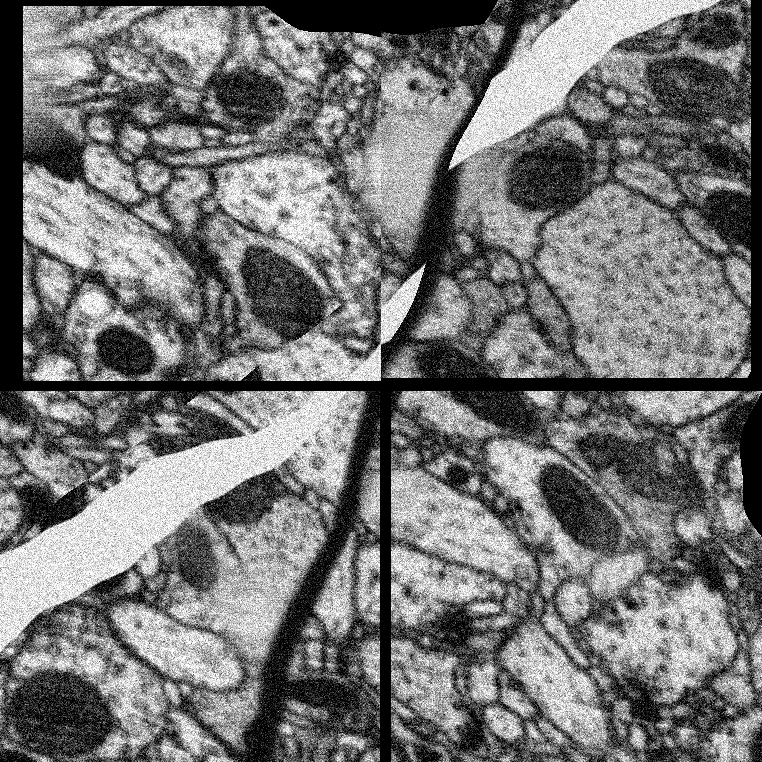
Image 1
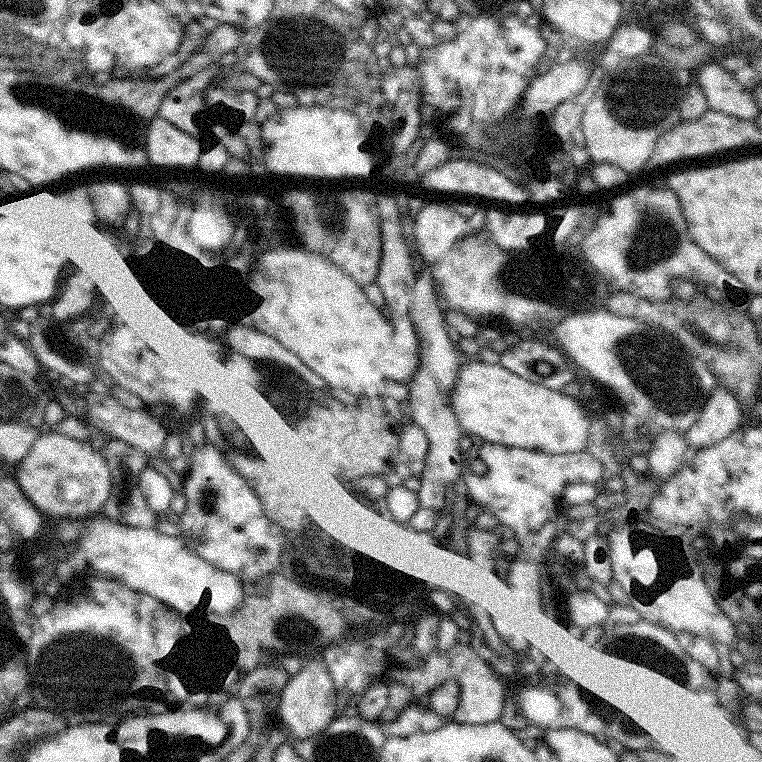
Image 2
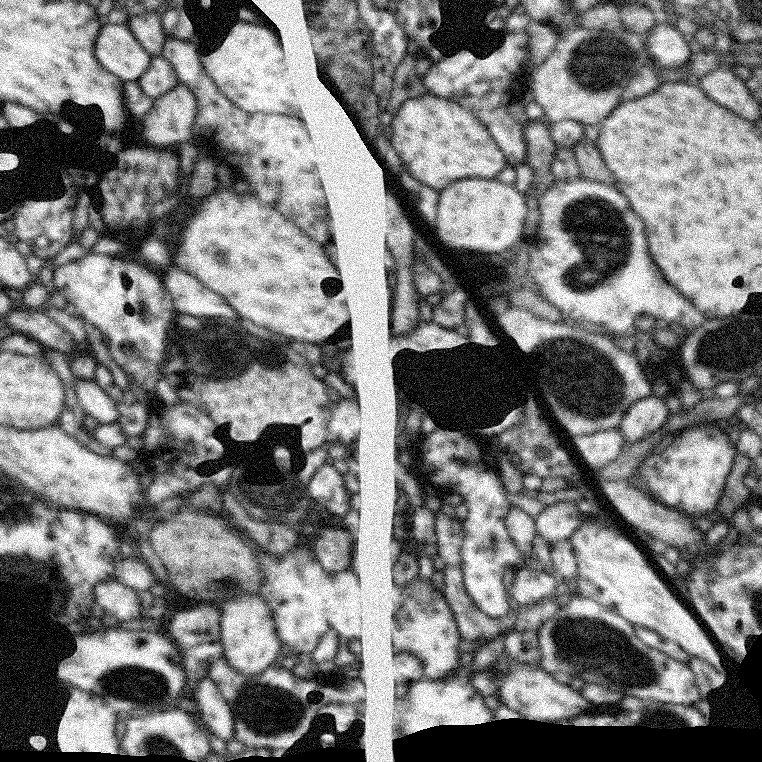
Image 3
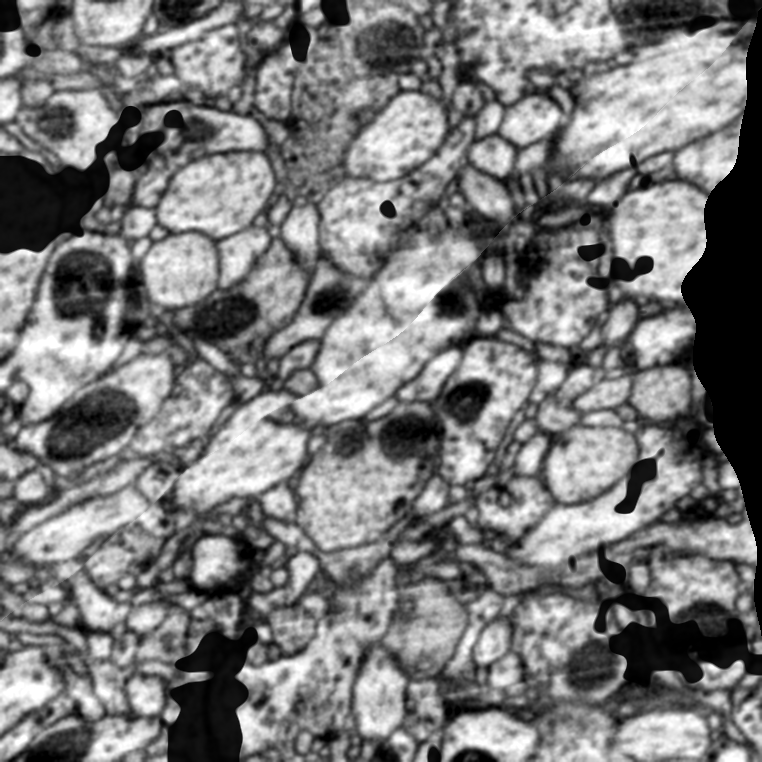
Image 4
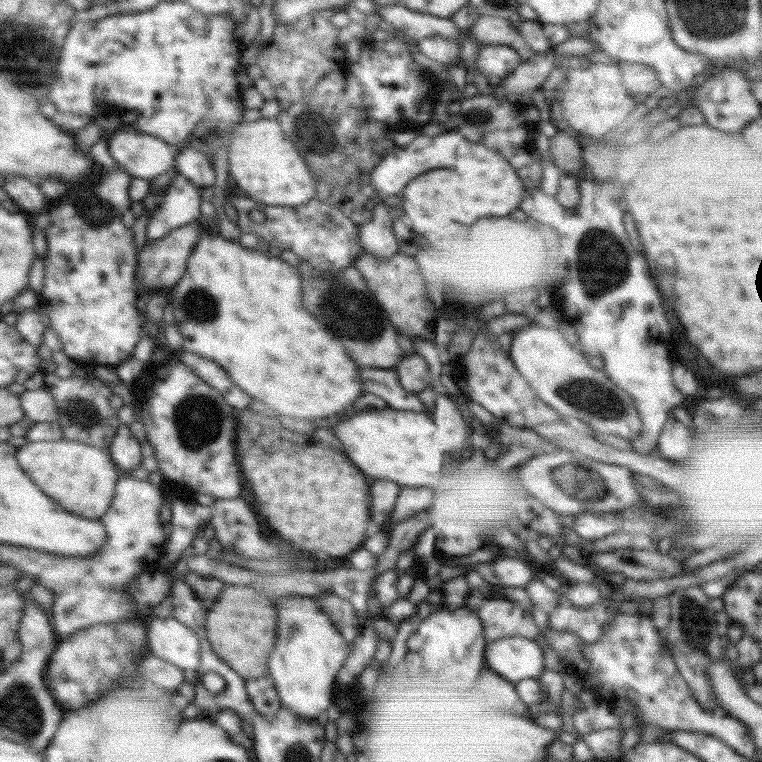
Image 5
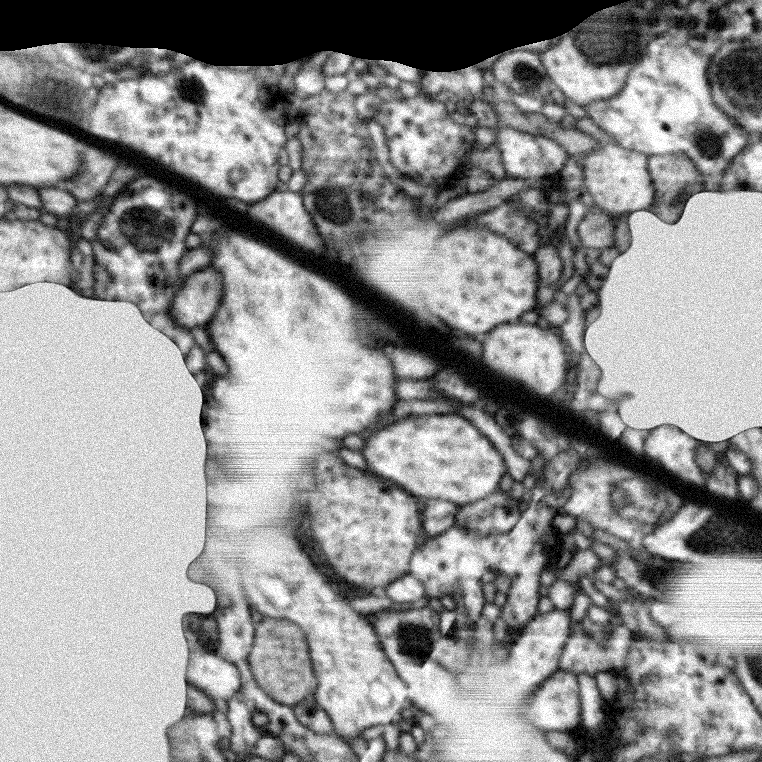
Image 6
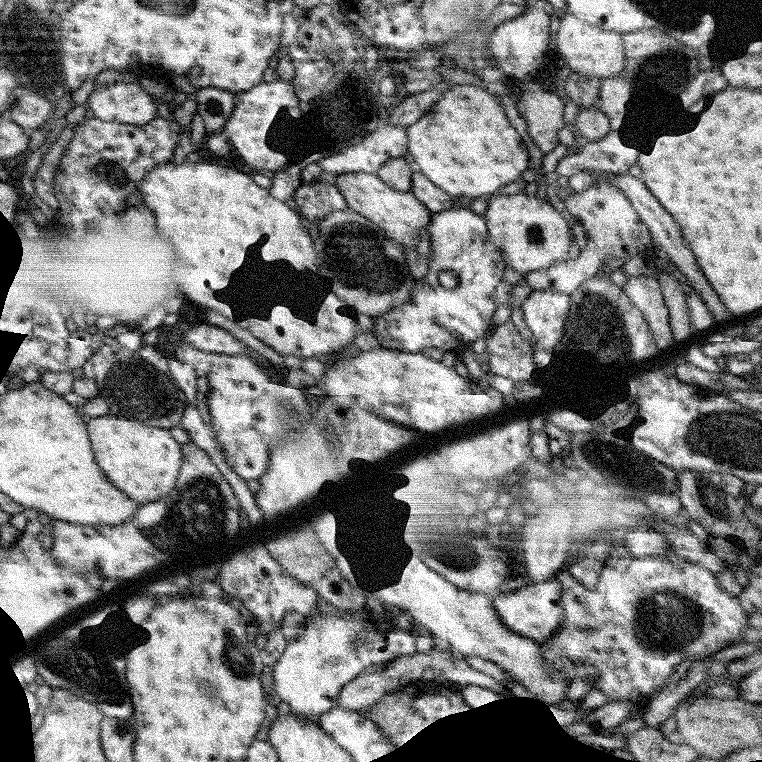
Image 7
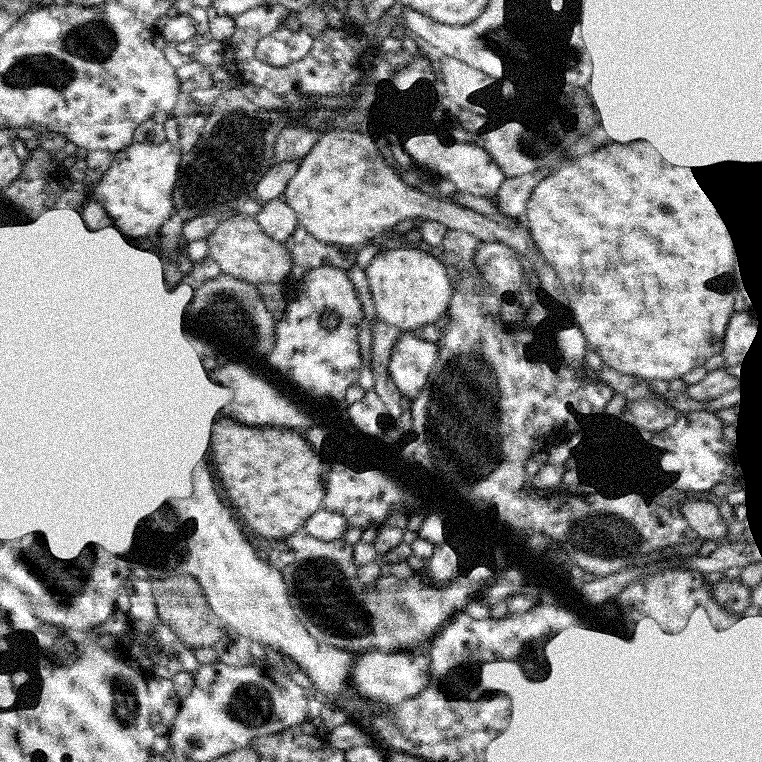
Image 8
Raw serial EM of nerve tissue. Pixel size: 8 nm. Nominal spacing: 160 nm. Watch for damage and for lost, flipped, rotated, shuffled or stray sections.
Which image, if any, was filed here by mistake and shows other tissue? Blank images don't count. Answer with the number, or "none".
none

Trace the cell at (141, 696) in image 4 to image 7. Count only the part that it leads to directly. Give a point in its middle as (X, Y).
(539, 612)

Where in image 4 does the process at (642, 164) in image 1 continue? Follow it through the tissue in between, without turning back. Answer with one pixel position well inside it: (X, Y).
(1, 98)

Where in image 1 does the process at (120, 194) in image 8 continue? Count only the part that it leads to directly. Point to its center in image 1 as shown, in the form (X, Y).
(300, 198)

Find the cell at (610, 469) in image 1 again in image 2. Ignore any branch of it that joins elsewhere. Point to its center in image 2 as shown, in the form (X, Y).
(729, 341)

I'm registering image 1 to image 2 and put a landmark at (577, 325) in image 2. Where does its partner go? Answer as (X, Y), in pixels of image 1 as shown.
(489, 434)

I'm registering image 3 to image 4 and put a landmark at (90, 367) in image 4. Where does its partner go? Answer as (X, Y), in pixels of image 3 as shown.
(577, 309)

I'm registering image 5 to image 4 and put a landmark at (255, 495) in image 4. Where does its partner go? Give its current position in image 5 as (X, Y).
(411, 493)

